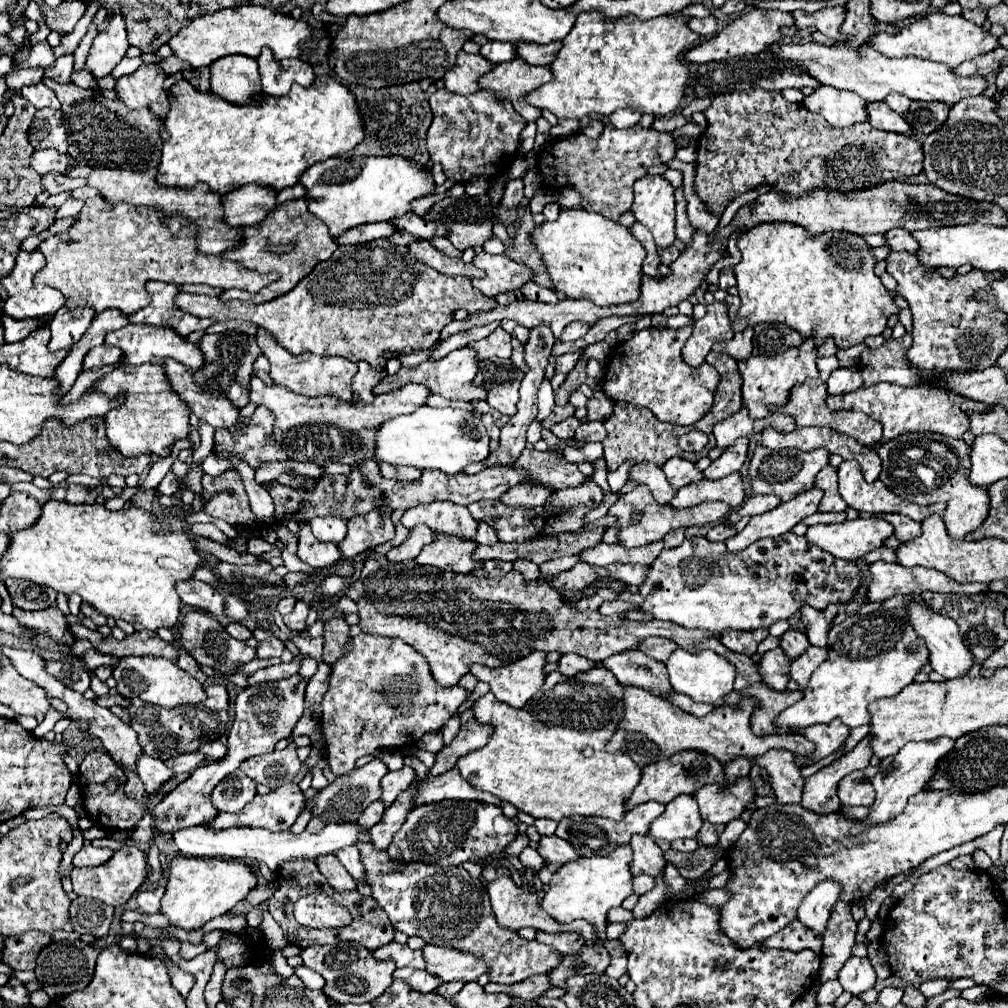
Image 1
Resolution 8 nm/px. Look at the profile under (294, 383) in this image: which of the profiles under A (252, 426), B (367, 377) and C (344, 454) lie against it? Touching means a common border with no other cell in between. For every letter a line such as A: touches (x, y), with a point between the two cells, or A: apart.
A: apart
B: touches (354, 375)
C: touches (302, 394)

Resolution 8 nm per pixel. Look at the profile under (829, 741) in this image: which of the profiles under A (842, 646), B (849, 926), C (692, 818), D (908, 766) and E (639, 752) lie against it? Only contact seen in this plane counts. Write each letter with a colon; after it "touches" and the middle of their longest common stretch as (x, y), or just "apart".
A: touches (828, 722)
B: apart
C: apart
D: apart
E: touches (807, 740)

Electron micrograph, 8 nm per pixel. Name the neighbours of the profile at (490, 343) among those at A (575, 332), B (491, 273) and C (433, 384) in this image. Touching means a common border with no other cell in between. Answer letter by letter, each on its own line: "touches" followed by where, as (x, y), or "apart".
A: apart
B: apart
C: touches (474, 351)

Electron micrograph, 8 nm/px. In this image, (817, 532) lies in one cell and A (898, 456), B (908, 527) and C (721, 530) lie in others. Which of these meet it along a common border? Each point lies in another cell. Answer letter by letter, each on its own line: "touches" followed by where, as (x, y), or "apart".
A: apart
B: touches (888, 523)
C: apart

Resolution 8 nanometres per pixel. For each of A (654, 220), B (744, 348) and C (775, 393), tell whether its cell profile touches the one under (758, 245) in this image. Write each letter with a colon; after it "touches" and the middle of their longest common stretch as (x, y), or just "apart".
A: apart
B: touches (743, 329)
C: touches (813, 341)

